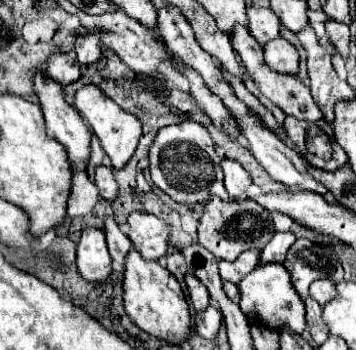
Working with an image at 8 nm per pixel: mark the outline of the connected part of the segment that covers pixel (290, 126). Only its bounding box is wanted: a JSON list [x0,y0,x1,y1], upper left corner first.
[284,116,314,156]

